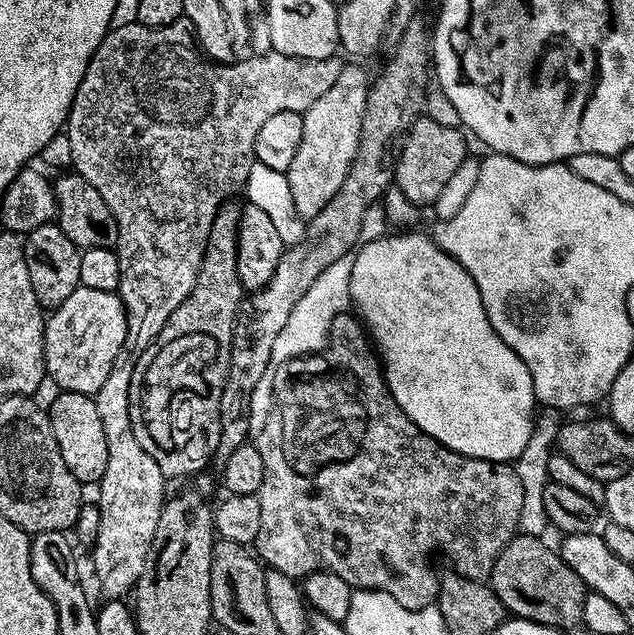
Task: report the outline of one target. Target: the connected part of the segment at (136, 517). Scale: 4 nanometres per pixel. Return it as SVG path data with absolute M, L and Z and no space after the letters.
M130 19L127 25L115 24L106 34L106 38L102 40L100 47L96 47L96 51L84 71L84 79L80 83L80 87L76 87L70 116L67 117L64 126L64 132L68 137L72 151L71 166L73 172L78 173L100 191L100 195L104 197L104 202L108 203L118 224L119 237L116 252L120 263L120 283L116 292L122 298L126 308L126 322L128 323L128 331L124 335L124 347L120 351L120 355L116 355L116 363L112 363L112 371L108 371L108 379L104 379L100 391L93 394L96 411L100 414L100 423L103 425L104 435L108 439L108 467L104 467L102 480L96 485L96 489L98 489L96 504L100 515L100 527L96 539L92 543L94 569L98 572L98 585L102 588L103 594L101 596L103 598L122 599L133 590L135 583L140 579L140 571L144 571L144 559L148 559L148 551L152 547L152 535L156 535L156 523L160 523L160 511L168 497L168 492L166 493L168 479L160 471L160 467L156 467L156 459L152 459L152 455L148 455L148 451L144 451L144 447L140 447L140 442L136 440L136 435L132 431L132 419L128 415L128 391L132 383L132 371L136 367L140 355L144 355L144 351L156 339L156 335L160 335L160 331L164 331L164 323L168 323L172 311L176 311L176 307L180 307L180 303L184 303L184 299L188 299L192 287L196 287L196 275L200 271L200 263L204 259L204 247L208 243L208 231L212 231L212 221L216 219L219 209L227 204L229 197L226 196L233 189L241 190L245 186L246 176L254 161L254 144L260 127L264 127L264 122L270 116L276 115L276 111L305 113L308 107L312 107L312 103L316 103L316 99L320 99L320 95L324 95L324 91L328 91L328 87L332 87L332 83L336 83L336 78L339 77L343 64L343 58L338 55L329 59L296 59L283 53L271 51L268 54L258 56L247 55L242 61L231 65L219 65L217 61L210 60L202 52L198 38L194 36L194 27L189 21L183 19L176 23L168 23L164 27L148 27L147 25L139 25L137 20Z

